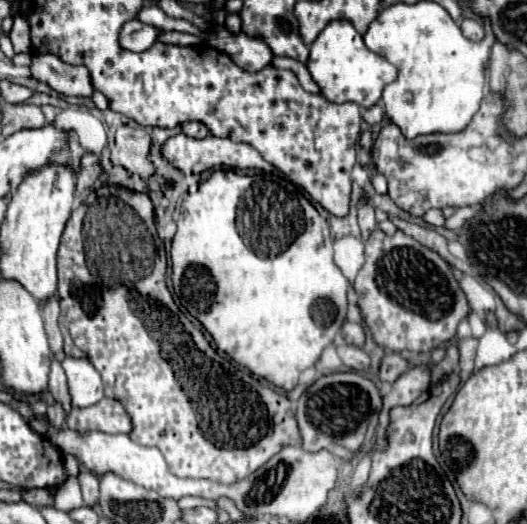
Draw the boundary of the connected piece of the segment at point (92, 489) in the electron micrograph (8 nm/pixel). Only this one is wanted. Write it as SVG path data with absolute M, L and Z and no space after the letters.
M84 468L84 470L80 470L78 480L80 480L80 488L84 494L86 506L94 506L98 502L98 476L94 472L90 472L88 468Z

